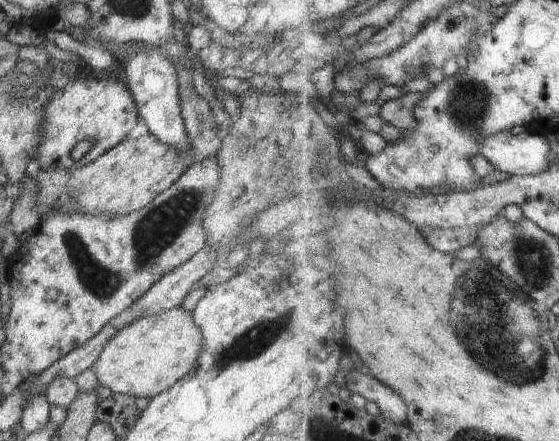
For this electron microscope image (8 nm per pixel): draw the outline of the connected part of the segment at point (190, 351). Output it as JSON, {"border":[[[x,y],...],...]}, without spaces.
{"border":[[[173,308],[135,320],[120,329],[105,345],[93,364],[100,386],[129,398],[151,399],[172,388],[194,367],[202,350],[203,334],[190,311]]]}

